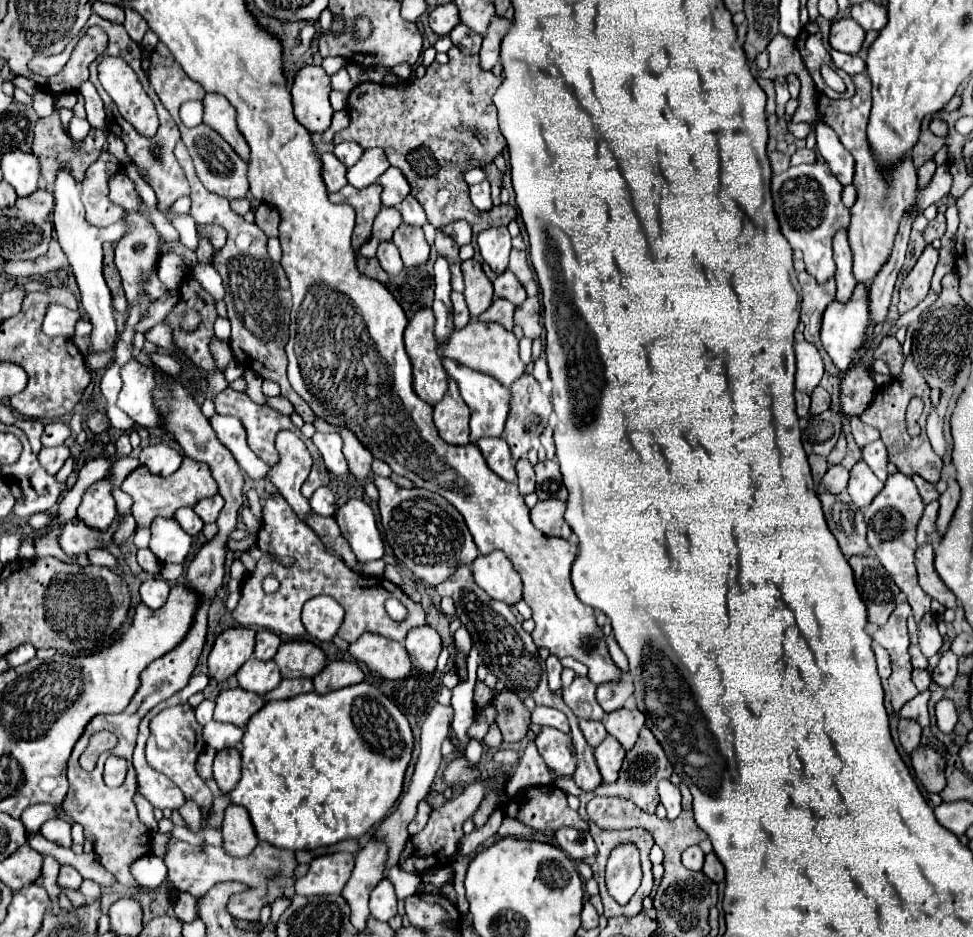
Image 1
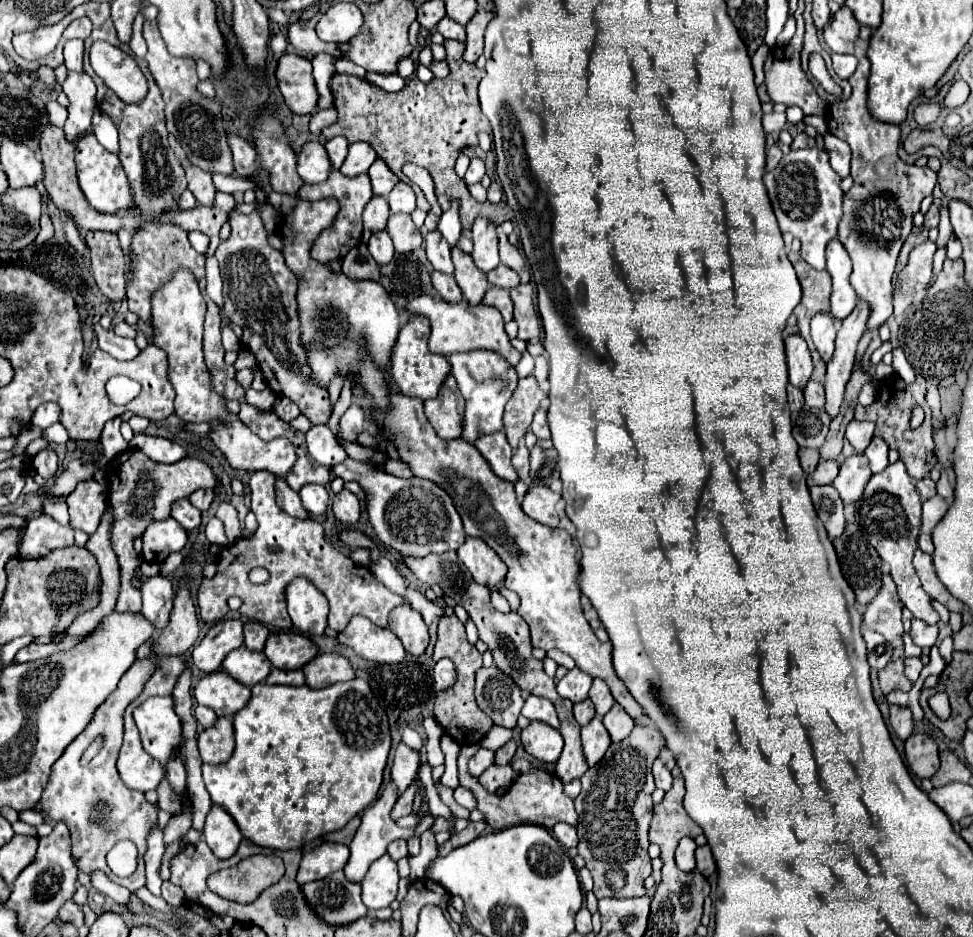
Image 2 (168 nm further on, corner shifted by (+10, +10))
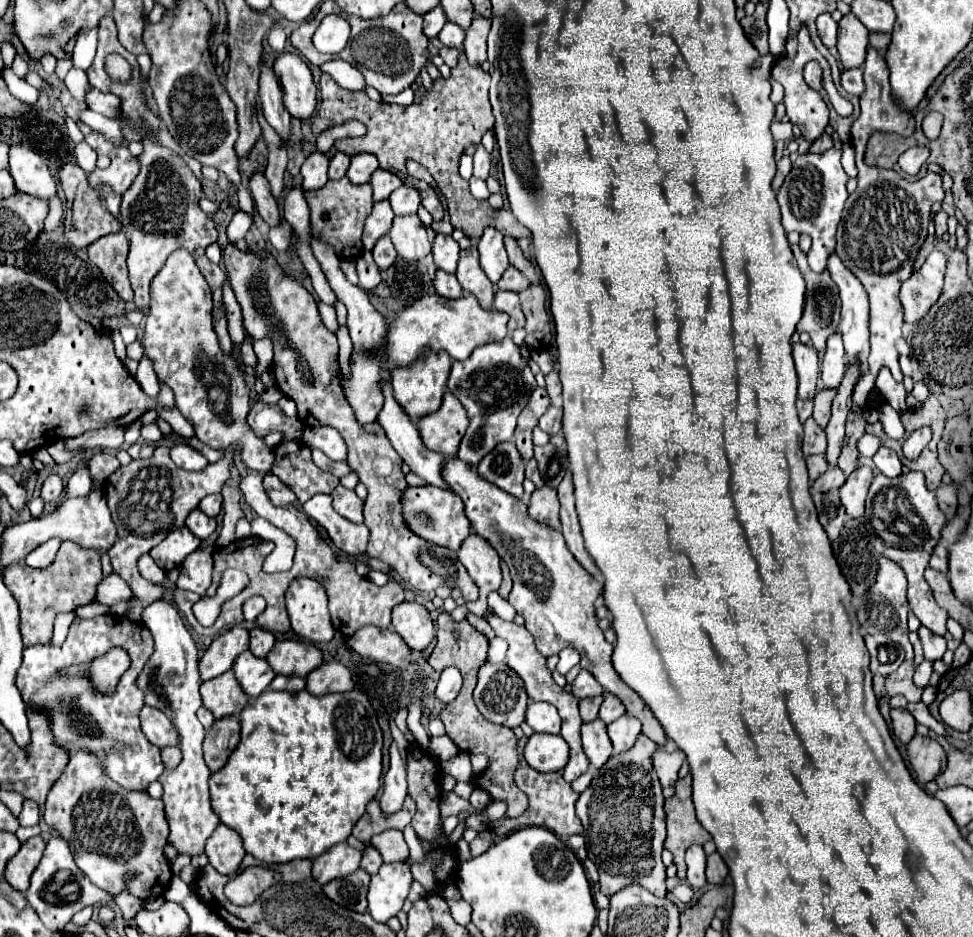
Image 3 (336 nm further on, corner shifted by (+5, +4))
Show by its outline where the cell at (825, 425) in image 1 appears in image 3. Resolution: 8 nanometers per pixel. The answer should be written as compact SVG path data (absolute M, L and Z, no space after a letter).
M809 418L809 420L803 424L803 430L805 430L805 436L803 436L803 454L805 454L805 456L823 454L825 448L827 448L825 430L819 428L813 418Z

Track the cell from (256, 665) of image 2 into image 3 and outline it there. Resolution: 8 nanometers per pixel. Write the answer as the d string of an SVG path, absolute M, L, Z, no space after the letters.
M251 652L239 654L239 658L233 664L233 672L245 694L259 696L263 690L269 688L271 680L277 676L265 658L257 658Z

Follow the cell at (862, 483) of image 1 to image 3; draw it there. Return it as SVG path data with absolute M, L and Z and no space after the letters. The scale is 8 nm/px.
M857 466L847 482L839 488L841 504L847 510L849 518L861 518L865 512L865 496L871 486L873 472L869 466Z

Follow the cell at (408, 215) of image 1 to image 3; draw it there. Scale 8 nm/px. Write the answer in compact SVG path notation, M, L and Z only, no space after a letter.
M399 186L391 196L389 196L389 202L393 206L393 212L397 216L405 216L405 214L415 214L421 200L419 200L419 192L411 186Z

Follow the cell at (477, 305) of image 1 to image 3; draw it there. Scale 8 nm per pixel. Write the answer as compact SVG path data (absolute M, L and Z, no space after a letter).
M471 246L469 250L461 250L459 252L459 264L457 264L457 272L455 272L459 284L463 286L465 292L473 294L481 308L489 310L493 306L493 284L489 282L489 278L485 276L485 272L479 266L479 254L477 248Z

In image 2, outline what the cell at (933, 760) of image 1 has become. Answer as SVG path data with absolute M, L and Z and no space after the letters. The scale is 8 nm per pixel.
M912 734L906 740L906 750L904 750L906 762L914 776L918 778L930 778L938 770L938 746L928 734Z

